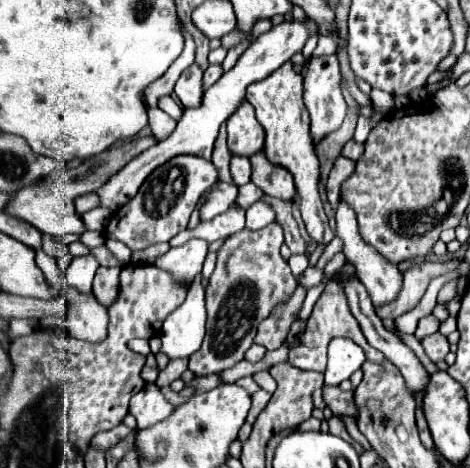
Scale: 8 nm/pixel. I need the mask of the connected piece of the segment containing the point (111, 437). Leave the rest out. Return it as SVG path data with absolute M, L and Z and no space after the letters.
M120 425L120 427L114 427L114 429L110 429L110 431L96 433L96 435L92 437L92 443L94 443L94 447L98 447L98 449L108 449L108 447L116 445L120 439L124 439L126 435L136 433L136 431L138 431L138 429L128 429L126 425Z

